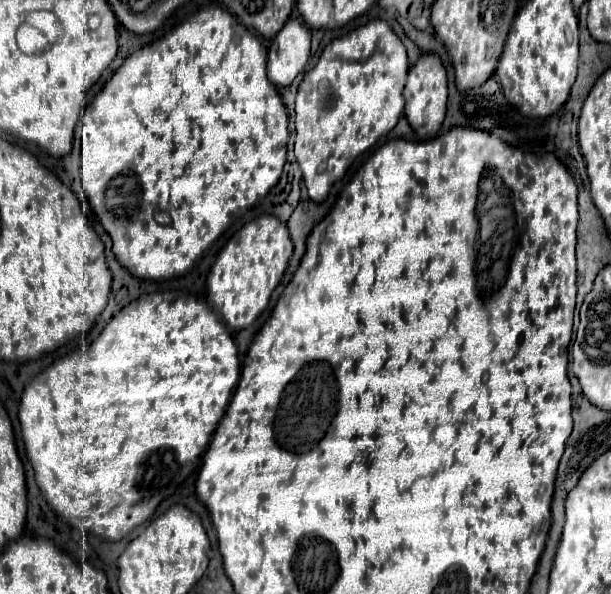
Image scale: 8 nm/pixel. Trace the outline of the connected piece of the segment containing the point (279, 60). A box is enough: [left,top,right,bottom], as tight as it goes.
[267,19,311,87]

